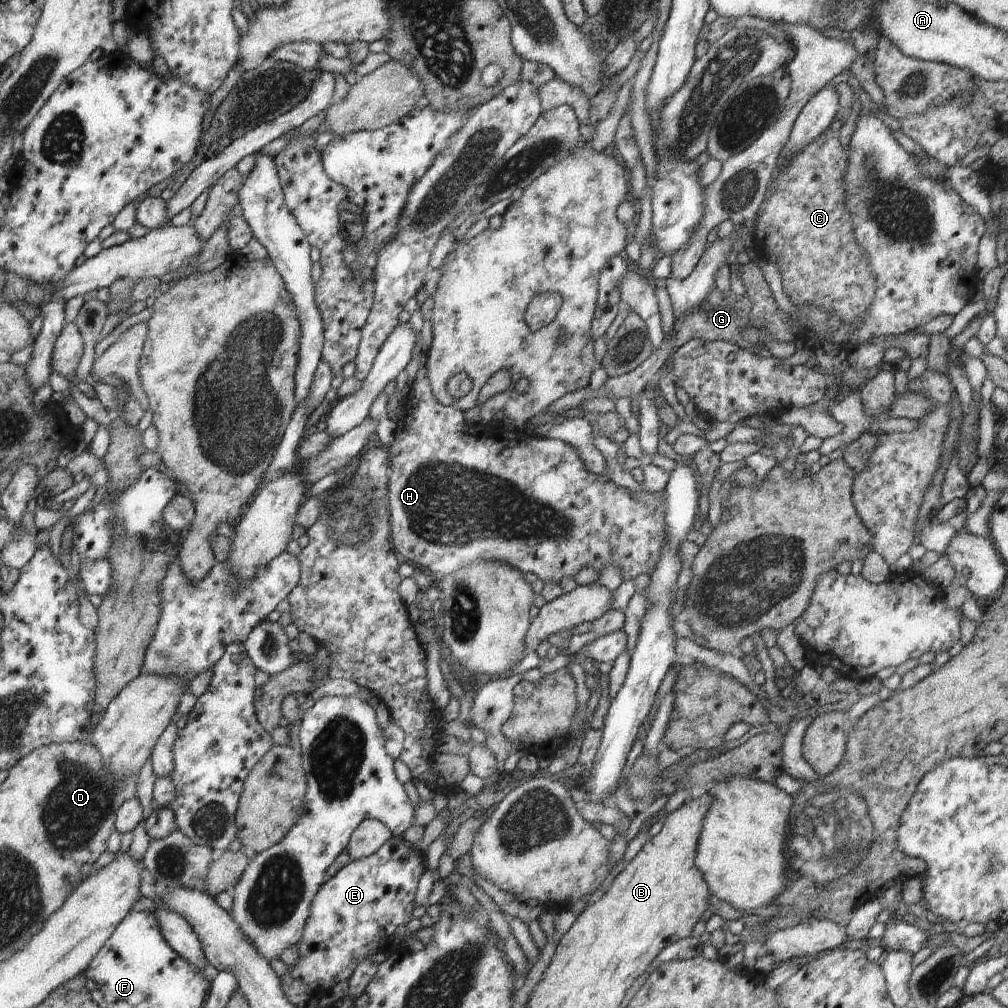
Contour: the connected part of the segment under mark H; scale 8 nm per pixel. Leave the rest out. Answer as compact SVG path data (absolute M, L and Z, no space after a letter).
M425 366L418 369L409 395L400 402L403 417L396 421L395 439L388 449L391 460L387 490L391 541L398 554L402 554L408 563L429 572L433 578L452 574L455 570L479 560L506 561L523 573L536 574L544 583L548 580L560 583L563 579L574 579L582 569L594 569L600 573L611 565L617 565L623 581L635 579L640 574L651 576L658 564L661 551L667 545L665 491L653 493L647 491L642 484L639 491L632 491L628 487L615 484L611 479L605 479L602 475L591 473L582 462L578 449L571 447L566 441L530 435L525 430L513 431L504 425L496 426L484 422L469 425L460 407L447 407L434 398L427 374Z

